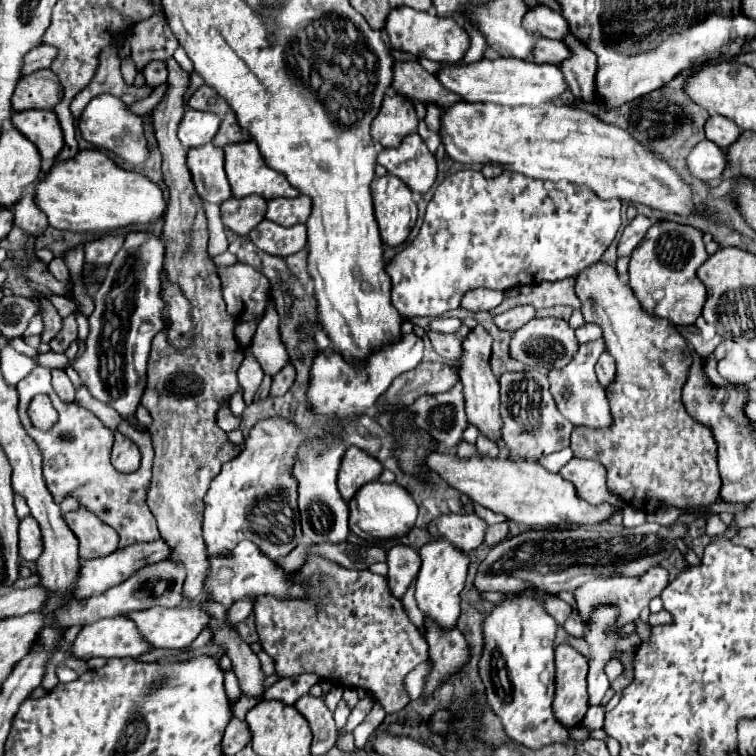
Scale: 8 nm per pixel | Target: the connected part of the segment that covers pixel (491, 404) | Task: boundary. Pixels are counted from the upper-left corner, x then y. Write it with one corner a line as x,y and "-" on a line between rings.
476,326
470,330
470,336
464,340
464,352
458,358
458,372
460,372
460,382
464,384
464,398
466,398
466,416
472,426
478,428
482,436
486,436
490,442
498,444
500,440
500,430
502,430
502,418
500,418
500,398
498,398
498,380
490,372
490,346
492,346
492,336
484,326

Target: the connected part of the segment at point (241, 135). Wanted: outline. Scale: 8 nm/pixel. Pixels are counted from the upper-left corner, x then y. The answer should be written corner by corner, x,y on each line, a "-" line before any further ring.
232,110
226,112
222,124
220,124
220,130
216,132
212,144
214,146
226,146
226,144
232,144
232,142
244,142
244,140
250,140
250,136
238,126
236,122
236,116

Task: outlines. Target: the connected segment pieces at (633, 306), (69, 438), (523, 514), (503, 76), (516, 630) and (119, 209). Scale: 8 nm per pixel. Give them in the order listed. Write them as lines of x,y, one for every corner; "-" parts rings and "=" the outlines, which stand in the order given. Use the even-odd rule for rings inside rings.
598,262
582,270
576,276
576,294
582,302
584,320
598,324
604,332
606,350
616,358
616,378
606,388
614,428
608,428
606,432
594,432
592,428
574,428
570,444
574,456
602,462
608,470
608,490
636,510
650,514
666,506
680,510
704,510
714,506
720,498
722,486
716,466
716,442
710,428
692,420
680,400
688,368
696,358
696,354
690,352
686,338
668,320
646,314
638,304
634,292
620,282
616,268
610,264
=
44,368
32,370
18,386
18,414
22,420
24,430
28,436
38,444
42,452
42,470
46,486
54,498
56,504
60,504
66,496
76,496
80,500
80,506
86,506
92,514
96,514
104,524
112,526
120,536
120,548
136,544
136,542
150,542
160,536
156,528
156,520
146,504
146,494
150,488
150,476
152,476
152,460
154,460
154,448
150,436
142,436
138,430
130,428
130,424
122,422
118,426
118,432
132,438
134,444
142,452
142,464
132,474
122,474
110,464
110,448
114,442
114,430
104,426
100,418
96,418
88,410
76,410
76,404
64,404
60,398
52,398
54,408
58,410
60,418
56,426
48,432
36,430
26,414
28,402
38,392
46,392
46,378
=
432,452
426,458
426,464
444,482
466,494
470,500
504,514
512,522
526,526
558,526
566,522
580,526
600,526
608,522
616,512
620,512
618,506
612,506
608,502
602,502
600,506
588,504
576,494
574,484
564,480
560,474
548,472
536,462
512,462
508,458
492,460
482,454
470,460
462,460
448,452
=
540,38
534,46
534,62
532,60
518,60
518,58
496,58
496,60
480,60
468,66
454,66
444,68
436,76
444,88
456,92
466,102
472,104
500,104
500,106
538,106
542,102
554,100
568,90
564,74
560,66
564,60
572,56
572,50
562,40
-
546,62
546,64
536,64
=
534,592
514,594
500,602
492,614
484,622
484,652
480,658
480,678
486,686
486,696
502,720
504,732
518,744
526,748
544,748
554,742
568,740
568,728
556,720
552,714
552,700
554,700
554,634
556,634
554,618
542,608
540,600
534,598
=
80,150
78,156
54,164
50,172
36,182
36,204
48,216
52,228
90,234
156,224
166,212
166,200
158,184
144,174
120,168
100,150

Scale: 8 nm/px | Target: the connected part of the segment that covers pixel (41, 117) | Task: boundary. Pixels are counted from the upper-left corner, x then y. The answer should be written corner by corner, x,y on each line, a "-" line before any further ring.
52,110
14,112
12,124
28,140
32,140
44,162
52,162
64,146
62,128

